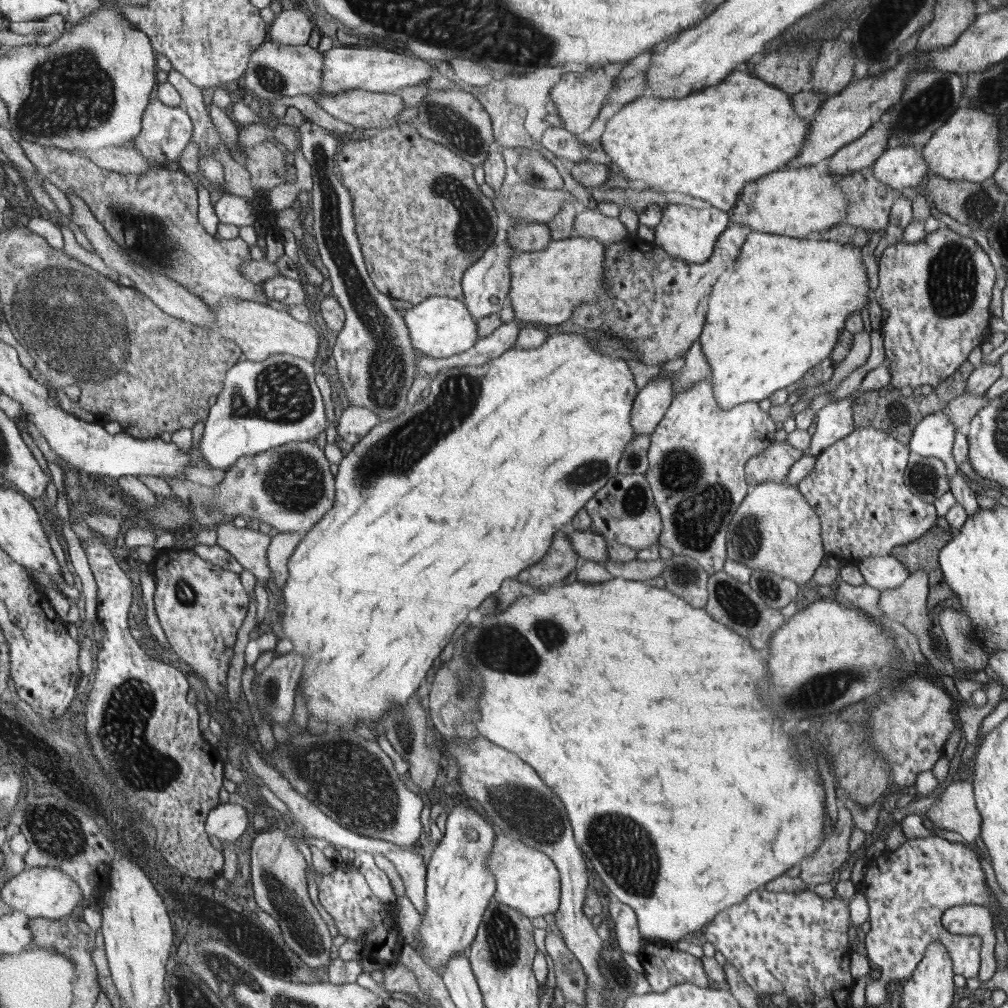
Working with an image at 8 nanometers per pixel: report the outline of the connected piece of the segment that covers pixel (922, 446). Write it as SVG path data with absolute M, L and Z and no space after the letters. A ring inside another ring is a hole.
M943 410L936 411L926 415L914 427L912 437L907 445L910 448L910 453L942 460L948 480L951 481L958 472L952 455L954 437L956 437L956 424L952 424L948 420L948 416L944 414Z

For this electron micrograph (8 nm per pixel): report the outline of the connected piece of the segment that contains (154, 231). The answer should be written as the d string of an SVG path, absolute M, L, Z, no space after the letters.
M19 141L19 144L24 154L28 156L28 160L38 168L38 173L43 180L51 182L64 193L72 192L80 196L116 244L120 245L139 266L180 283L206 305L216 305L220 303L220 299L228 299L228 297L268 304L268 296L264 292L263 284L250 282L240 274L239 267L244 262L252 260L248 243L240 236L218 242L215 237L212 238L210 234L206 234L206 230L200 226L196 218L198 192L194 188L194 182L186 176L186 173L175 167L154 167L148 173L140 174L121 173L96 166L79 152L68 151L62 147L44 146L32 141Z

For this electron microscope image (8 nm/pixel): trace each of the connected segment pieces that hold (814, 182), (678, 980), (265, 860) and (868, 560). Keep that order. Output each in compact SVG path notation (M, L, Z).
M814 165L780 168L749 182L738 197L738 206L730 210L729 226L746 224L759 233L811 238L840 224L850 200L840 190L841 176L822 173Z
M645 942L636 955L654 992L661 993L683 983L708 987L708 972L704 972L700 958L677 949L675 942Z
M278 828L264 829L251 844L251 864L252 888L258 910L278 921L282 940L308 967L314 970L329 967L333 938L308 894L308 863L299 850L297 838L287 836Z
M892 554L862 557L856 564L865 583L880 592L897 588L911 574Z

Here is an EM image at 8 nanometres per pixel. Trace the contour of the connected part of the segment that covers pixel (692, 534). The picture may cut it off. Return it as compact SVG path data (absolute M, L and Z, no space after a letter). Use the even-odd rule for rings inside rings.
M708 378L696 382L694 386L680 391L657 428L650 435L647 458L648 469L643 476L648 479L664 529L659 544L670 548L673 554L690 556L708 572L722 571L728 558L728 529L733 514L745 501L751 487L745 478L745 466L751 457L757 457L775 442L776 424L768 412L761 410L758 402L748 402L734 406L730 410L720 410L712 382Z

